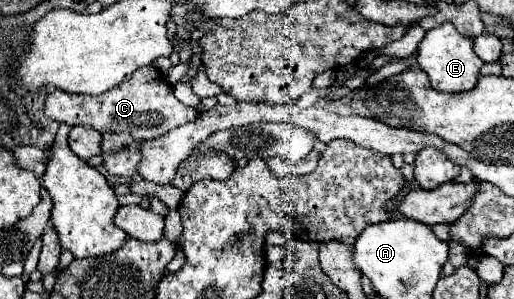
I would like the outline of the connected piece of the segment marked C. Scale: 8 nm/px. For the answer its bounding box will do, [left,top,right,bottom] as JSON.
[43,67,199,139]

